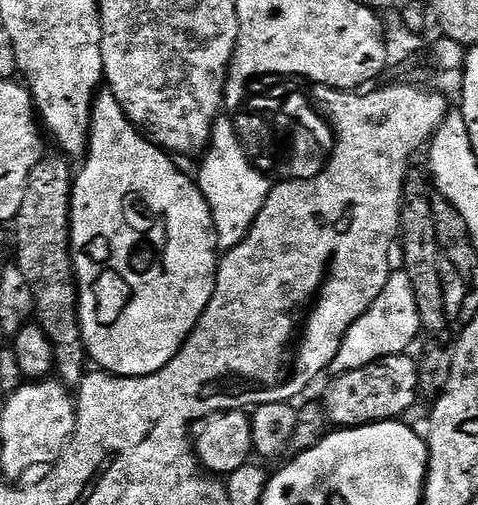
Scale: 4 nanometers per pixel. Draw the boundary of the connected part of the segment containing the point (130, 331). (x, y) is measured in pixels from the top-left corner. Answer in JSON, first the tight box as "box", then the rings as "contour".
{"box":[70,92,220,378],"contour":[[[102,92],[95,97],[94,104],[90,108],[88,153],[81,163],[82,171],[77,171],[73,179],[73,190],[70,194],[70,202],[73,206],[70,214],[70,252],[78,286],[79,328],[82,329],[82,343],[86,353],[95,367],[105,370],[108,374],[118,374],[121,378],[139,378],[155,374],[160,372],[160,368],[164,368],[164,364],[168,364],[168,360],[175,358],[182,345],[188,340],[188,336],[198,327],[200,316],[208,308],[218,283],[220,251],[212,212],[204,200],[202,189],[199,188],[197,181],[191,175],[189,178],[173,161],[177,162],[126,117],[124,108],[120,108],[114,94]]]}

